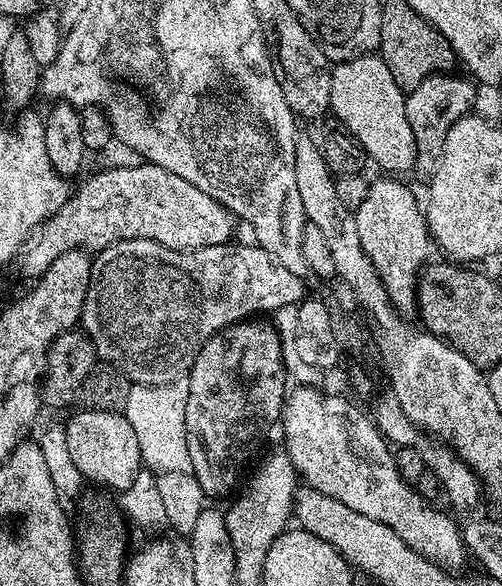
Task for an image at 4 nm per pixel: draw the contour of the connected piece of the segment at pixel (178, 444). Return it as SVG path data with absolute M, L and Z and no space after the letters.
M183 376L159 386L131 385L125 416L136 432L140 456L151 471L159 475L168 472L192 474L192 459L188 457L188 444L184 432L184 408L188 404L188 377Z

